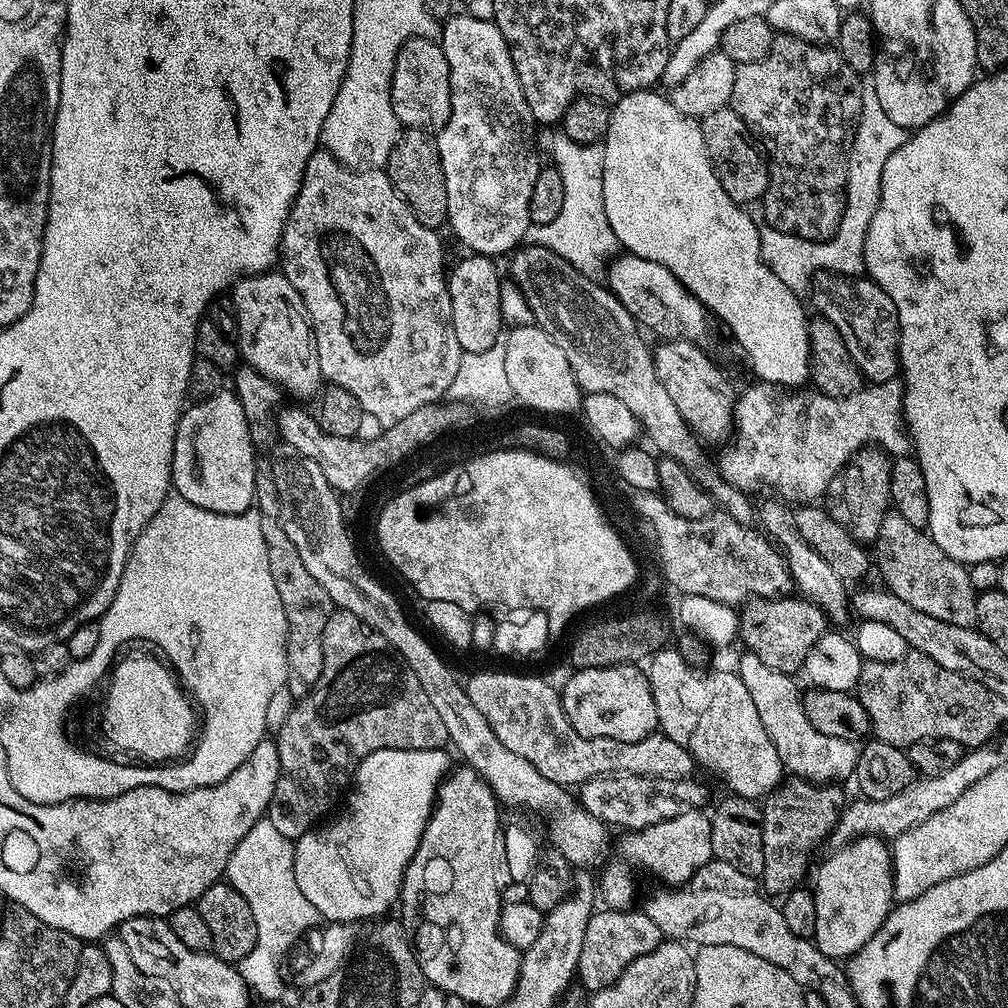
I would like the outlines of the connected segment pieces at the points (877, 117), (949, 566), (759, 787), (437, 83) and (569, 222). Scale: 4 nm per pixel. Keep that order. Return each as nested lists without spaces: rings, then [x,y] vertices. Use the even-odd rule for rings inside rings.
[[[873,103],[863,109],[860,119],[856,121],[856,130],[848,150],[848,197],[844,203],[840,229],[828,240],[803,240],[801,236],[792,236],[770,226],[763,218],[756,220],[760,235],[760,259],[770,266],[770,270],[774,270],[774,274],[778,274],[778,278],[782,278],[782,282],[786,282],[788,289],[795,293],[801,291],[800,276],[835,274],[856,278],[865,271],[866,234],[874,214],[880,208],[884,160],[894,154],[894,150],[898,150],[905,139],[905,129],[886,118],[880,104]]]
[[[889,511],[888,517],[882,522],[882,530],[878,530],[878,538],[874,541],[874,564],[880,568],[883,587],[893,592],[902,602],[914,606],[914,610],[922,610],[922,614],[930,614],[930,618],[939,618],[942,622],[950,622],[954,626],[973,627],[976,622],[976,587],[970,582],[970,574],[965,565],[960,564],[946,550],[938,547],[925,529],[910,526],[906,518],[896,511]]]
[[[663,646],[647,661],[646,675],[654,694],[659,731],[685,748],[697,765],[704,767],[705,764],[721,772],[732,787],[729,789],[748,800],[759,801],[780,787],[786,776],[785,766],[778,758],[778,750],[774,750],[774,742],[770,742],[770,734],[766,734],[766,726],[762,726],[762,718],[758,718],[758,709],[754,706],[754,698],[750,698],[750,690],[742,686],[742,678],[735,671],[703,672],[695,668],[678,649]]]
[[[412,36],[399,50],[392,74],[392,105],[401,127],[439,132],[452,113],[449,63],[443,47],[431,37]]]
[[[561,135],[560,144],[552,148],[551,163],[562,174],[562,190],[566,190],[566,198],[562,198],[562,210],[554,222],[532,224],[526,230],[524,240],[528,244],[537,244],[546,250],[554,250],[566,262],[570,262],[581,270],[593,270],[607,256],[618,252],[614,238],[614,230],[610,230],[610,222],[606,218],[606,206],[602,202],[602,166],[604,165],[604,149],[600,144],[579,144],[569,136]]]

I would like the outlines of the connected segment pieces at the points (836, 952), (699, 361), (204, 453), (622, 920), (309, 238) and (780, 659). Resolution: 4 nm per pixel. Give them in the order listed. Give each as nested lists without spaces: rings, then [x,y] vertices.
[[[860,836],[851,844],[835,849],[833,856],[816,872],[816,884],[811,885],[814,906],[818,910],[818,922],[816,923],[816,935],[814,943],[822,954],[837,962],[847,961],[882,926],[882,922],[894,907],[892,894],[892,853],[889,845],[879,836]]]
[[[665,339],[660,345],[655,345],[652,361],[654,370],[658,374],[658,380],[662,386],[666,386],[666,394],[670,394],[670,399],[674,406],[678,406],[678,414],[682,414],[684,421],[688,423],[689,429],[701,441],[707,440],[724,440],[733,435],[733,408],[736,407],[737,393],[732,393],[730,385],[724,381],[724,376],[720,373],[720,368],[700,349],[699,343],[683,339]]]
[[[225,390],[214,394],[209,400],[202,400],[185,407],[174,438],[172,455],[172,483],[175,495],[194,502],[202,510],[217,512],[223,516],[242,514],[249,511],[256,502],[257,445],[254,443],[244,407],[235,391]]]
[[[600,910],[593,911],[590,922],[586,926],[586,938],[582,938],[582,954],[578,958],[576,976],[578,984],[588,994],[600,992],[610,986],[638,958],[650,954],[662,942],[658,926],[642,910]]]
[[[318,150],[312,155],[310,162],[306,162],[304,182],[298,190],[296,200],[284,223],[279,254],[282,264],[284,260],[282,271],[284,277],[294,286],[294,290],[298,290],[304,303],[303,309],[310,317],[312,330],[316,334],[318,358],[325,381],[342,390],[350,390],[350,394],[358,398],[364,414],[378,418],[382,426],[402,422],[406,414],[414,414],[414,410],[422,406],[443,401],[450,390],[450,382],[454,382],[454,374],[458,374],[458,362],[462,353],[452,325],[448,277],[446,264],[444,268],[444,248],[440,245],[440,235],[437,229],[422,226],[422,222],[414,218],[410,206],[400,197],[398,190],[390,182],[387,171],[378,168],[359,170],[349,168],[347,164],[342,164],[338,158],[334,158],[326,150]]]
[[[792,594],[770,600],[749,600],[743,605],[739,620],[739,643],[744,643],[747,651],[762,658],[770,670],[789,674],[799,673],[803,669],[810,650],[830,628],[828,617],[818,605]]]

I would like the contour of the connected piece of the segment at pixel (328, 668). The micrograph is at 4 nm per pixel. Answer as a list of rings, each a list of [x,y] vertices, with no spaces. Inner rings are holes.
[[[336,608],[330,614],[326,631],[322,634],[322,678],[318,678],[308,696],[299,697],[293,704],[296,705],[289,710],[280,733],[275,733],[274,736],[282,770],[278,786],[274,786],[274,798],[270,798],[266,813],[267,823],[272,823],[272,828],[276,831],[273,833],[293,842],[317,827],[333,811],[332,803],[341,799],[342,793],[356,775],[356,767],[362,762],[362,758],[366,758],[366,754],[374,754],[374,750],[387,748],[434,750],[444,748],[449,743],[446,726],[441,716],[434,711],[434,706],[430,703],[426,690],[422,690],[422,682],[418,682],[414,670],[406,666],[394,646],[390,646],[390,642],[386,642],[386,638],[382,638],[378,630],[366,626],[362,618],[341,608]]]

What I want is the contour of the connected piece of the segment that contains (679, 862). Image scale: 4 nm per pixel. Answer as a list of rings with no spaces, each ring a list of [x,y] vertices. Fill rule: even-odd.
[[[688,809],[674,818],[655,823],[652,827],[639,828],[628,833],[620,842],[626,856],[635,856],[638,863],[651,870],[668,886],[684,886],[706,862],[712,860],[711,817],[699,809]]]

